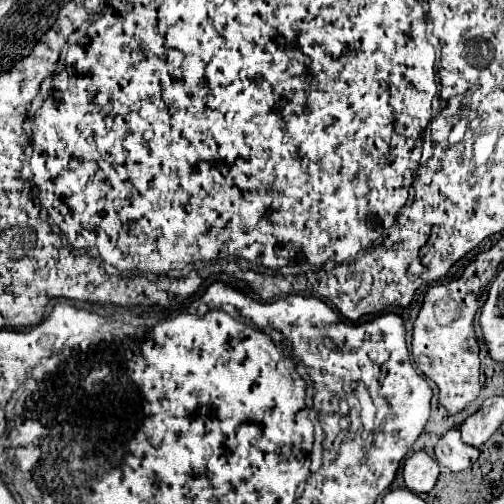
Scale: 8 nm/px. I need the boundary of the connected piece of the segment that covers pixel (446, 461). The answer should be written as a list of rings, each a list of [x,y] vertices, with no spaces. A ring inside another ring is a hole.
[[[459,429],[447,431],[435,445],[435,459],[451,471],[463,471],[471,467],[477,461],[477,457],[477,447],[469,447],[467,443],[463,443]]]

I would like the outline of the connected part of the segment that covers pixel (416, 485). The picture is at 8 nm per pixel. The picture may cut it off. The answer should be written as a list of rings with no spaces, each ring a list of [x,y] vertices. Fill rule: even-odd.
[[[417,451],[407,457],[403,477],[407,489],[411,489],[413,493],[429,493],[439,477],[439,463],[431,459],[425,451]]]

